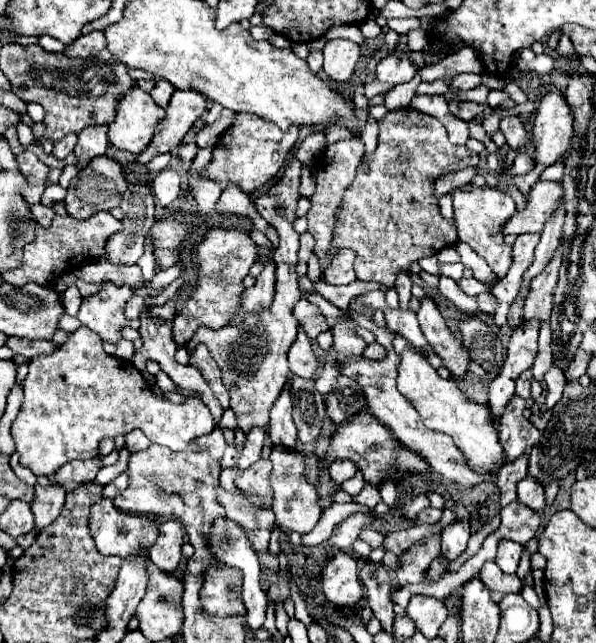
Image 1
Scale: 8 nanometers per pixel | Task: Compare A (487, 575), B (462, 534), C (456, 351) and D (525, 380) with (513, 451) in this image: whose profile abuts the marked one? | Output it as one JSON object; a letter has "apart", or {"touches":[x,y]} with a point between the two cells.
{"A":"apart","B":"apart","C":"apart","D":{"touches":[520,396]}}

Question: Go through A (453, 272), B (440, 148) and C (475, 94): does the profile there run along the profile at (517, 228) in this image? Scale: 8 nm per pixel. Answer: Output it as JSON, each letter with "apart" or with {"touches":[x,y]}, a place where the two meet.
{"A":"apart","B":"apart","C":"apart"}

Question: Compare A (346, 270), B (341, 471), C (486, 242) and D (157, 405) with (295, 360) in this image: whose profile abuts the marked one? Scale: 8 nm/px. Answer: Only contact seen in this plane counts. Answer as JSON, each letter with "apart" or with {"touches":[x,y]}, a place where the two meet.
{"A":"apart","B":"apart","C":"apart","D":"apart"}

